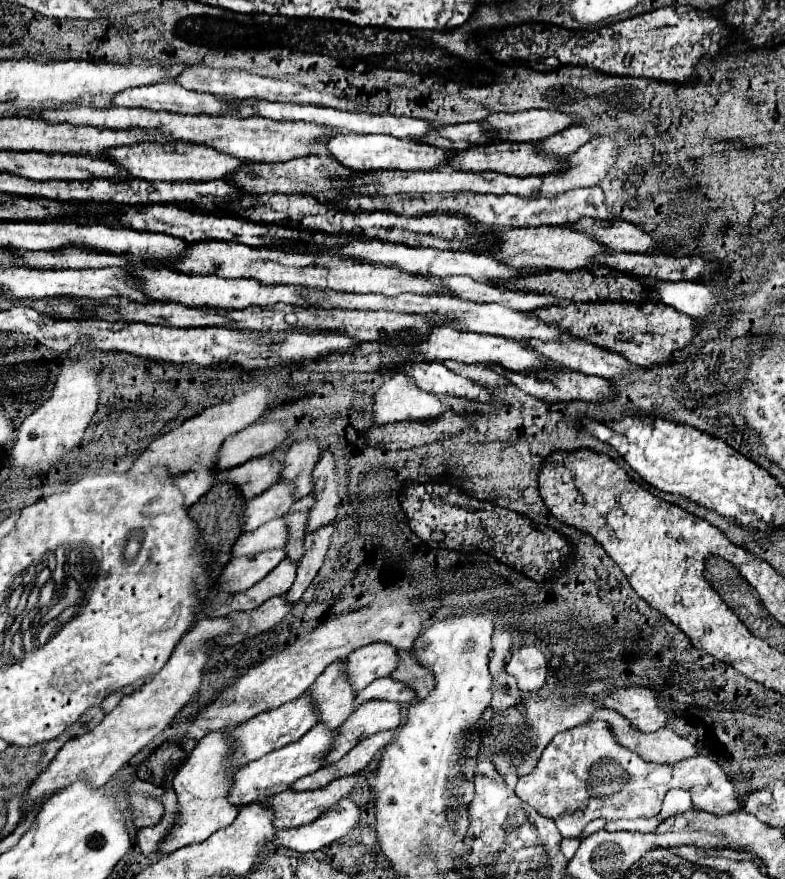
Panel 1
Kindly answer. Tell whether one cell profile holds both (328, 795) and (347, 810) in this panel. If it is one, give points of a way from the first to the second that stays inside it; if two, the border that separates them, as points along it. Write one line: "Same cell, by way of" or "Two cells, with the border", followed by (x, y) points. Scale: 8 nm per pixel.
Two cells, with the border (285, 829), (312, 824), (315, 820), (320, 819), (321, 816), (324, 816), (325, 812), (330, 811), (333, 806), (340, 803), (341, 800), (350, 796)

